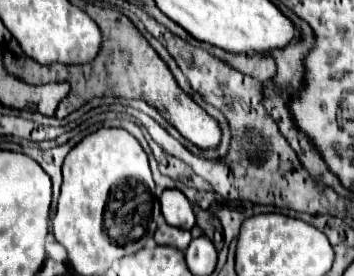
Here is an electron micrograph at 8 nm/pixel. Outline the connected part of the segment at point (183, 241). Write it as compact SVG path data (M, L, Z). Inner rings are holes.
M167 223L159 225L159 229L155 231L155 243L157 245L169 245L169 247L177 247L181 251L187 249L187 245L191 243L191 233L179 227L171 227Z

